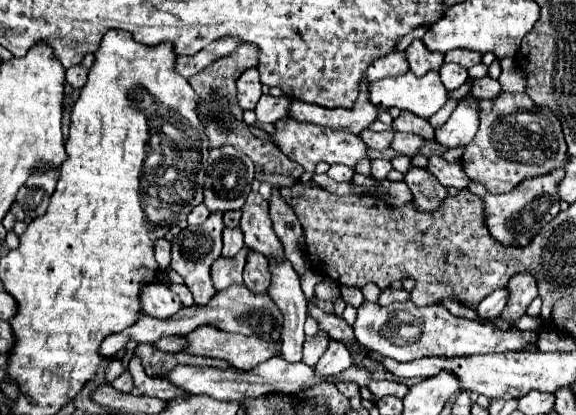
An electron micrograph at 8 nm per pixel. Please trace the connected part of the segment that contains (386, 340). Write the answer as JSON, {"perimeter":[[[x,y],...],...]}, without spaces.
{"perimeter":[[[364,301],[358,307],[354,333],[360,343],[370,351],[376,351],[384,357],[396,361],[412,361],[418,357],[468,357],[482,353],[502,353],[502,351],[520,351],[526,343],[536,343],[536,331],[498,331],[492,323],[470,321],[464,317],[452,315],[442,305],[418,307],[412,301],[398,301],[392,307],[382,307],[372,301]]]}

